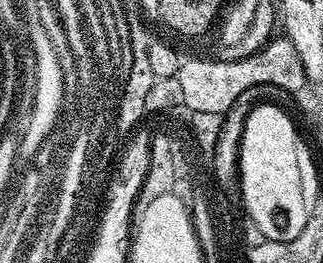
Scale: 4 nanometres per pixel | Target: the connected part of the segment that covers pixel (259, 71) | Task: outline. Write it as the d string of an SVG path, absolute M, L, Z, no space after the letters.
M274 37L256 53L236 61L224 61L217 57L211 57L211 59L183 58L179 65L176 83L182 90L181 102L188 109L223 116L240 93L251 89L254 85L261 85L266 79L282 83L286 89L287 87L299 87L299 84L302 84L299 62L300 53L296 53L296 45L292 45L292 41L288 38Z

